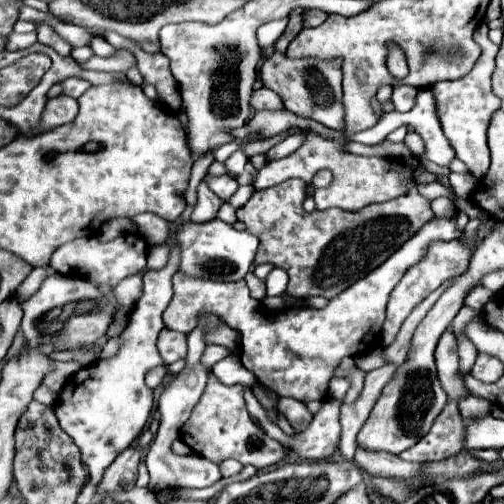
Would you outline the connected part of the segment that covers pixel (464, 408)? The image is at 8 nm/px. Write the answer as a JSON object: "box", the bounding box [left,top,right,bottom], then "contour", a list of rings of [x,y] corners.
{"box":[459,396,491,420],"contour":[[[467,396],[463,398],[463,402],[459,402],[461,408],[461,416],[465,420],[473,420],[473,418],[483,418],[487,414],[491,414],[491,402],[477,398],[477,396]]]}

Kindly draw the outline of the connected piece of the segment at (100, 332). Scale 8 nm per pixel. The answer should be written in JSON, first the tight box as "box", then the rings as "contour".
{"box":[21,272,117,366],"contour":[[[57,272],[47,276],[41,288],[27,302],[23,302],[21,308],[21,332],[31,344],[51,346],[55,350],[73,350],[73,362],[83,366],[97,360],[99,354],[89,348],[105,336],[117,312],[117,304],[113,302],[111,294],[103,294],[93,282],[85,278],[69,278]]]}

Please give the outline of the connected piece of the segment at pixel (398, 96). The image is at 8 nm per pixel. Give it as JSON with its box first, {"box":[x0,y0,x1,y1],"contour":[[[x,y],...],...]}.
{"box":[393,86,417,112],"contour":[[[397,86],[393,88],[393,106],[397,112],[409,112],[415,104],[415,96],[417,96],[417,88],[415,86]]]}

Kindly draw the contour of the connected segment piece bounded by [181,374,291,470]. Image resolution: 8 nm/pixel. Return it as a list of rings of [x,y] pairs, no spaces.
[[[209,374],[209,384],[207,384],[201,400],[193,408],[191,418],[181,428],[181,434],[185,438],[183,442],[189,444],[193,448],[193,452],[197,452],[199,456],[205,456],[217,464],[221,464],[227,458],[235,458],[243,466],[251,464],[251,466],[261,470],[261,468],[283,462],[291,450],[285,448],[283,444],[279,444],[277,440],[269,438],[251,420],[243,392],[245,392],[245,388],[241,384],[225,386],[213,374]]]

